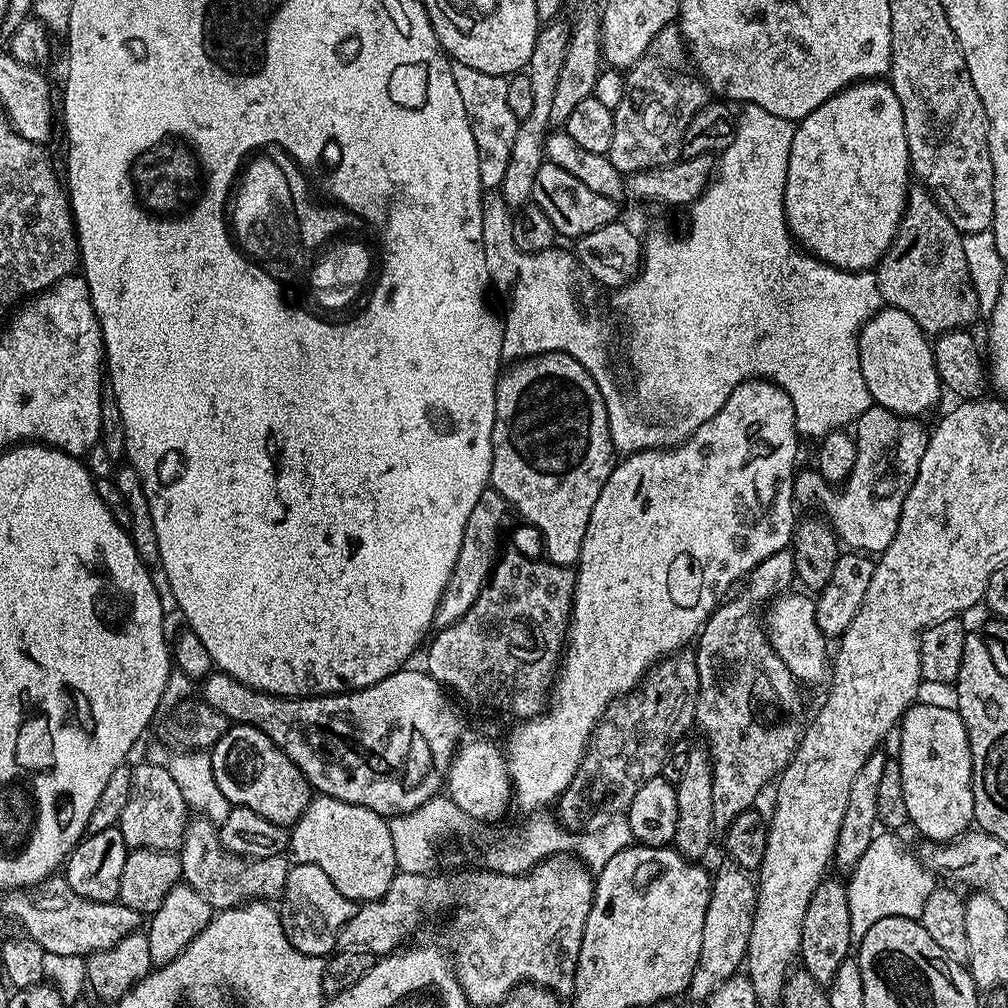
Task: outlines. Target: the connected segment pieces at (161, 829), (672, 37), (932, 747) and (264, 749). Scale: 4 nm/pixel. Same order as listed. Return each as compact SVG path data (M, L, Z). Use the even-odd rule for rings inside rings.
M141 762L132 768L132 789L130 800L126 802L126 810L122 810L119 830L129 849L154 848L176 852L184 840L184 832L188 829L190 809L177 783L160 765Z
M679 27L658 30L646 54L627 69L622 102L614 109L614 142L607 158L621 174L665 168L681 159L686 126L709 103L710 89L694 71L688 45Z
M917 702L905 710L900 718L900 769L902 790L906 794L906 810L911 827L916 827L928 842L957 840L974 824L974 794L972 793L972 755L966 726L955 707Z
M232 724L226 734L216 745L210 749L213 762L214 779L218 782L218 787L222 794L229 799L229 802L238 808L249 808L256 814L262 814L264 818L270 818L270 822L285 826L295 825L296 821L308 808L308 803L314 798L314 789L308 783L307 778L298 770L298 766L288 757L262 730L258 730L249 724Z

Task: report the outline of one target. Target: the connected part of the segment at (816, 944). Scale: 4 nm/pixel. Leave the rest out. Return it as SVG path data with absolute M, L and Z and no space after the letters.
M825 878L814 890L810 906L806 906L806 918L802 918L799 963L808 971L810 978L827 986L831 984L834 974L838 974L840 963L849 959L853 948L854 941L850 934L850 902L845 881Z

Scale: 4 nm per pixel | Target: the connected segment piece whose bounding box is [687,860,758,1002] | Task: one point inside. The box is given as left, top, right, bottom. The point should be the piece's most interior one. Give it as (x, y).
(730, 913)

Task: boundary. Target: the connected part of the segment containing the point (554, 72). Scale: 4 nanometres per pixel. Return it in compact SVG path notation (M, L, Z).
M552 22L541 27L534 42L534 54L530 54L530 62L526 75L530 78L530 91L534 94L534 106L530 114L520 121L518 130L514 134L514 146L510 150L510 162L506 166L506 178L502 178L498 189L509 209L515 210L532 200L534 178L538 178L538 170L546 163L544 143L550 129L550 106L554 99L554 90L558 86L558 73L562 70L562 62L568 45L570 31L567 23Z

